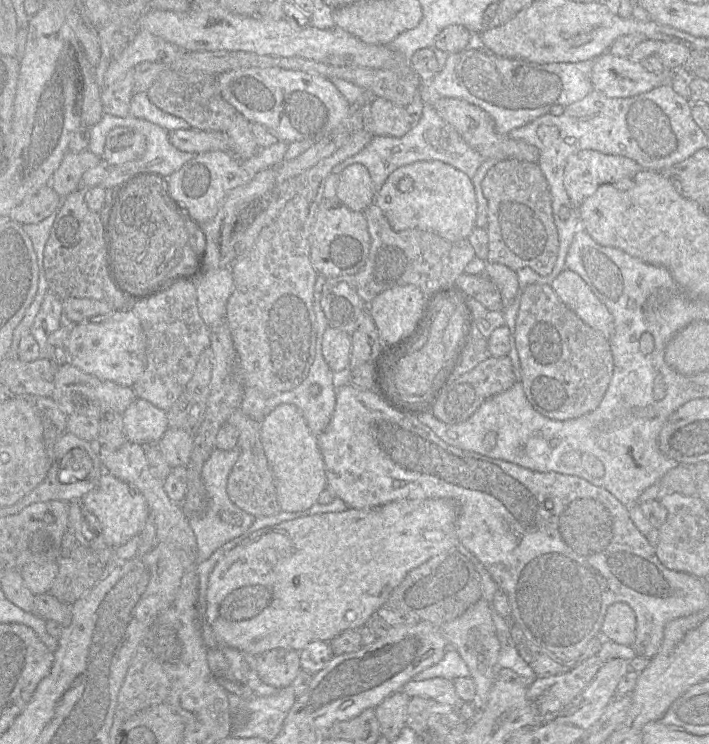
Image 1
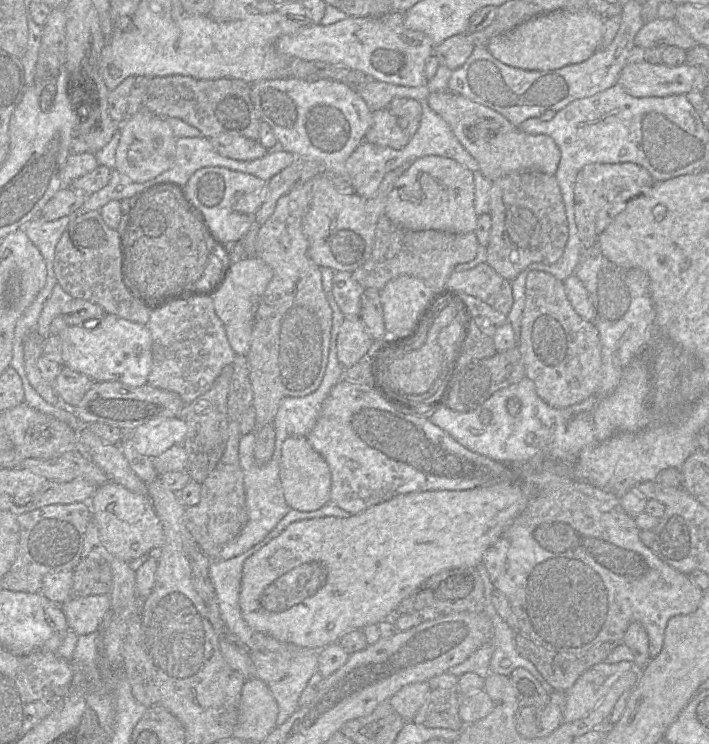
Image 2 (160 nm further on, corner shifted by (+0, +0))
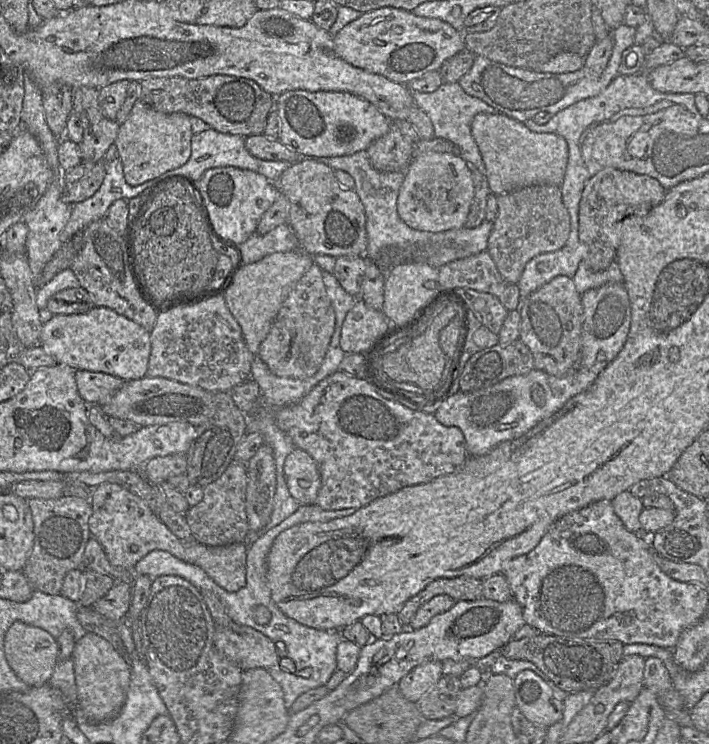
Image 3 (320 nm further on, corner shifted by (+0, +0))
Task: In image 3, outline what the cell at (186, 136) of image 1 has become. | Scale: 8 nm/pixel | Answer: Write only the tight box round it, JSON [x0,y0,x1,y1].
[245,133,306,163]

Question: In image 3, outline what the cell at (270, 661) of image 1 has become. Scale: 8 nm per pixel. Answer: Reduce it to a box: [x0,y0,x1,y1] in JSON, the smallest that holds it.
[214,622,280,671]

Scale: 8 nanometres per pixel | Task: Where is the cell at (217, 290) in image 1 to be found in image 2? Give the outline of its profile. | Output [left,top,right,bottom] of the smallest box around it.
[212,256,272,356]

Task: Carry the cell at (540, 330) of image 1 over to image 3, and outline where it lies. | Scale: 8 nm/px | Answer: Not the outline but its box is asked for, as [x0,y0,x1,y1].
[519,276,583,377]

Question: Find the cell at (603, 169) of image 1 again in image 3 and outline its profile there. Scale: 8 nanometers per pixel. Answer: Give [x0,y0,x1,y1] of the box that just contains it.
[579,168,666,272]

